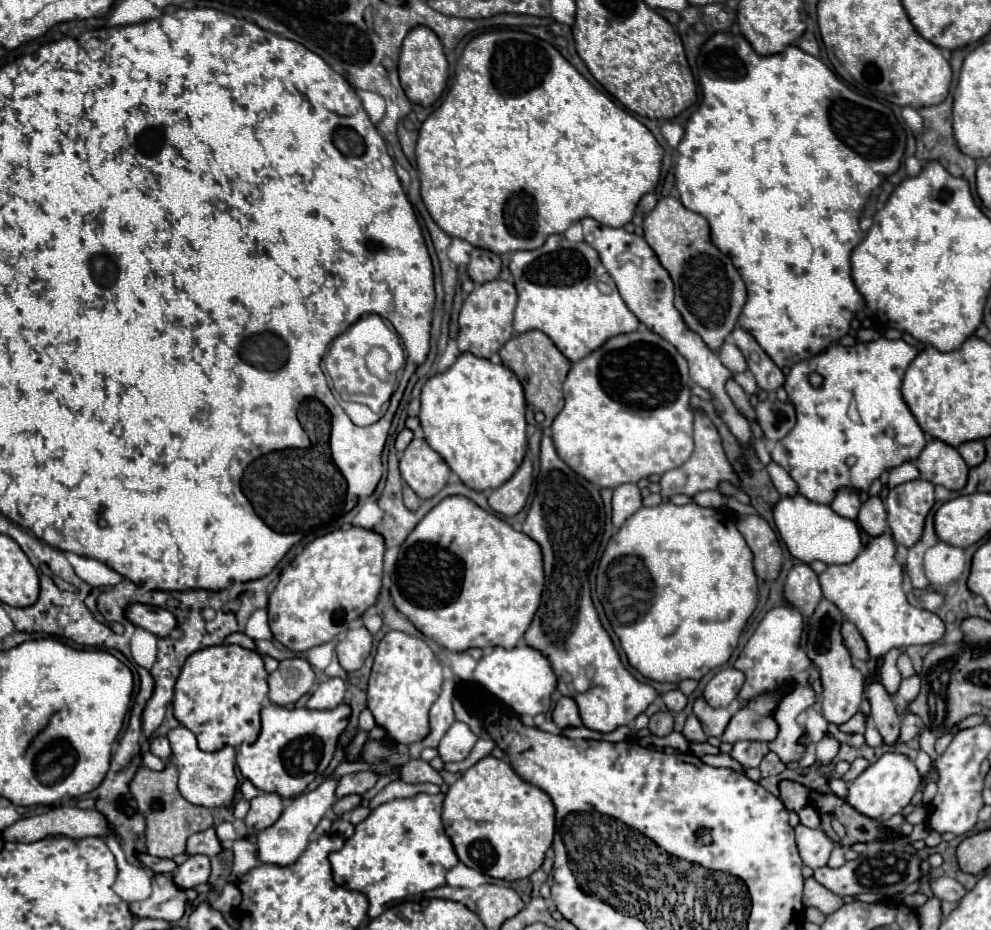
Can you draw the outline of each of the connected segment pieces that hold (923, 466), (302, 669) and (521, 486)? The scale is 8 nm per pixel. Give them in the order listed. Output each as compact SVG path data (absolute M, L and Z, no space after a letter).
M933 440L923 448L917 468L925 480L941 484L947 490L961 490L969 478L969 466L961 454L941 440Z
M281 660L279 668L269 676L269 698L277 706L295 704L313 686L315 674L307 660Z
M525 458L523 464L519 466L519 470L513 474L513 478L509 478L503 486L495 488L489 494L489 506L501 514L501 516L515 516L523 510L527 498L529 498L529 490L531 490L531 460Z

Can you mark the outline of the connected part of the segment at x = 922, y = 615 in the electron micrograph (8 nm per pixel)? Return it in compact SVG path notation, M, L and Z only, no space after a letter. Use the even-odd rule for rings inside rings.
M887 532L883 536L871 538L865 550L845 566L827 566L825 572L819 574L819 584L823 588L823 596L831 600L847 620L851 620L869 648L869 674L875 670L875 658L885 656L895 646L911 646L911 644L933 644L937 642L945 626L937 614L929 610L913 608L903 592L903 566L895 562L895 540Z

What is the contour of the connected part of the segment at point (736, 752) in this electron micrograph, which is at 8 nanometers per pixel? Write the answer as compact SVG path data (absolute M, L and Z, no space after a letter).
M735 742L731 756L745 768L757 768L765 754L765 744L761 742Z

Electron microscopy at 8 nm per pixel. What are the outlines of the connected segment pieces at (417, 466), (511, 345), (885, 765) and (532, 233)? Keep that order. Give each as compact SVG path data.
M417 438L403 452L399 470L421 500L433 498L447 484L451 472L445 460L425 440Z
M531 330L519 336L513 336L501 350L499 350L501 362L519 378L519 382L523 384L525 390L525 400L529 404L529 408L533 408L535 412L543 412L545 414L545 422L541 424L543 428L549 428L553 418L561 412L563 408L563 392L561 386L565 382L565 376L571 368L571 362L557 350L557 346L549 340L549 336L545 336L539 330Z
M895 752L883 754L875 764L871 764L861 776L857 776L853 782L849 782L849 794L847 794L847 804L851 804L857 812L873 818L873 820L889 820L891 816L899 814L913 798L921 784L921 776L915 768L915 764Z
M495 30L475 36L463 50L457 66L453 84L441 102L441 106L421 124L419 140L415 149L416 168L421 180L421 198L433 216L433 220L453 238L467 240L475 248L491 250L493 254L509 254L515 250L537 250L543 246L549 234L563 234L571 224L583 218L595 218L597 222L621 228L631 222L637 202L641 196L655 190L661 172L663 148L653 138L653 134L625 108L615 104L607 94L597 90L589 80L585 80L549 42L539 40L521 30Z

